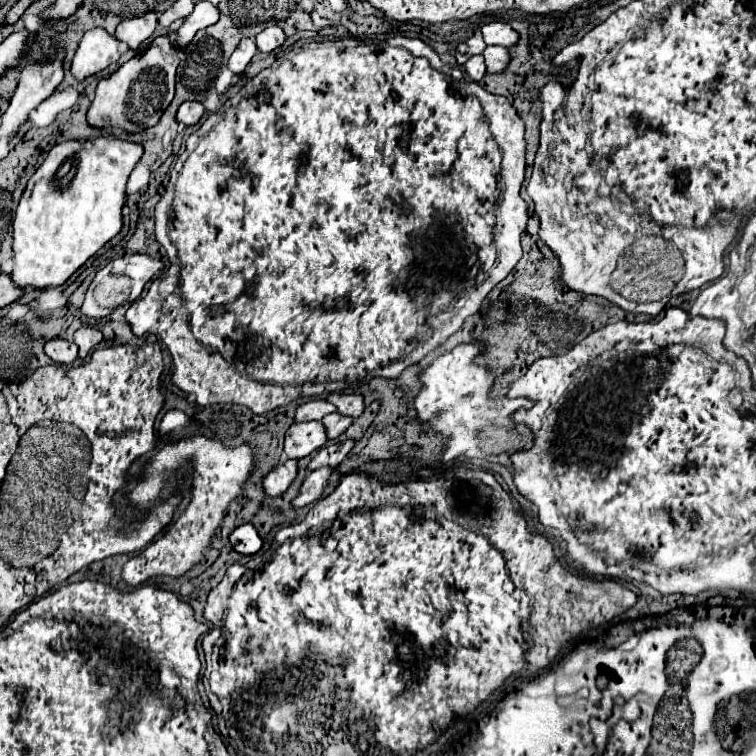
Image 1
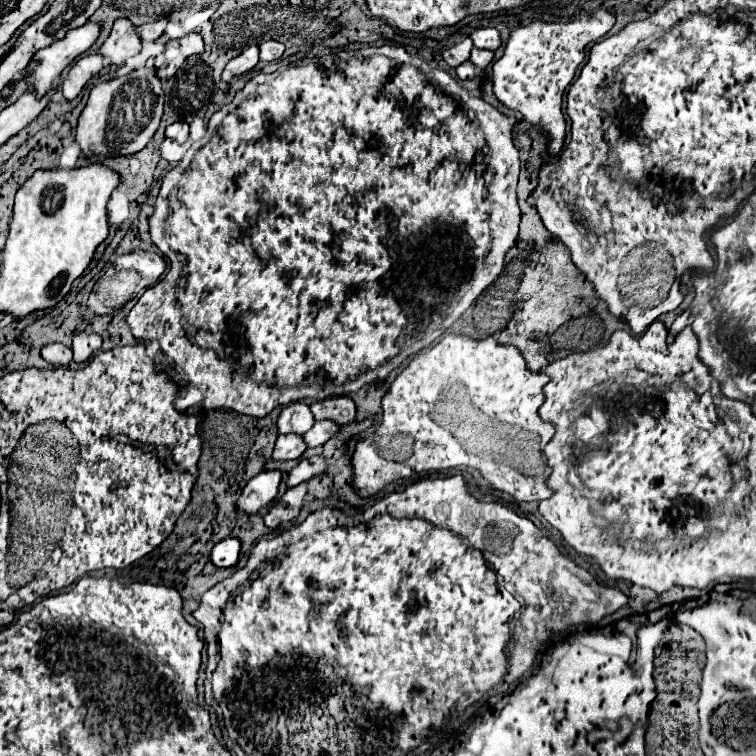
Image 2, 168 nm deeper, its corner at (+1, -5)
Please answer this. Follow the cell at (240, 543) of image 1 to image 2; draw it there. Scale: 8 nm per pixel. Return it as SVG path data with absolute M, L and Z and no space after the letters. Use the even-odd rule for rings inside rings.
M229 536L219 544L215 544L211 552L211 562L219 568L229 568L239 562L239 556L241 556L241 540Z

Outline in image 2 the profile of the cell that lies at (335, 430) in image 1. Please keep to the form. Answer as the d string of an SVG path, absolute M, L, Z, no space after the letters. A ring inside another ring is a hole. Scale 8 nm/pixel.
M321 420L315 422L315 426L303 434L303 440L313 448L313 446L321 446L327 440L331 440L333 436L337 436L341 430L339 424L333 424L333 420Z

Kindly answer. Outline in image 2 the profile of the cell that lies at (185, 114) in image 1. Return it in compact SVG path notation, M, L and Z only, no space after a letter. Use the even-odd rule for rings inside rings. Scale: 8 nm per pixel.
M173 122L167 130L165 130L167 138L177 140L179 144L183 144L189 138L189 124L187 122Z

